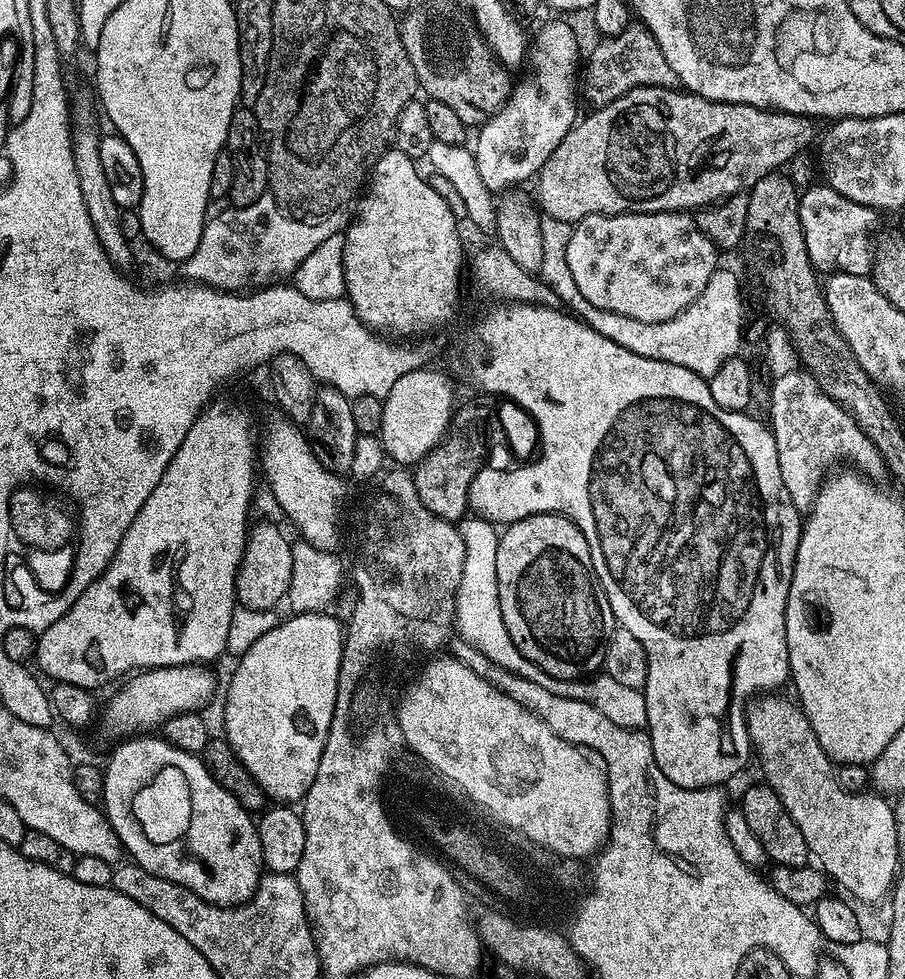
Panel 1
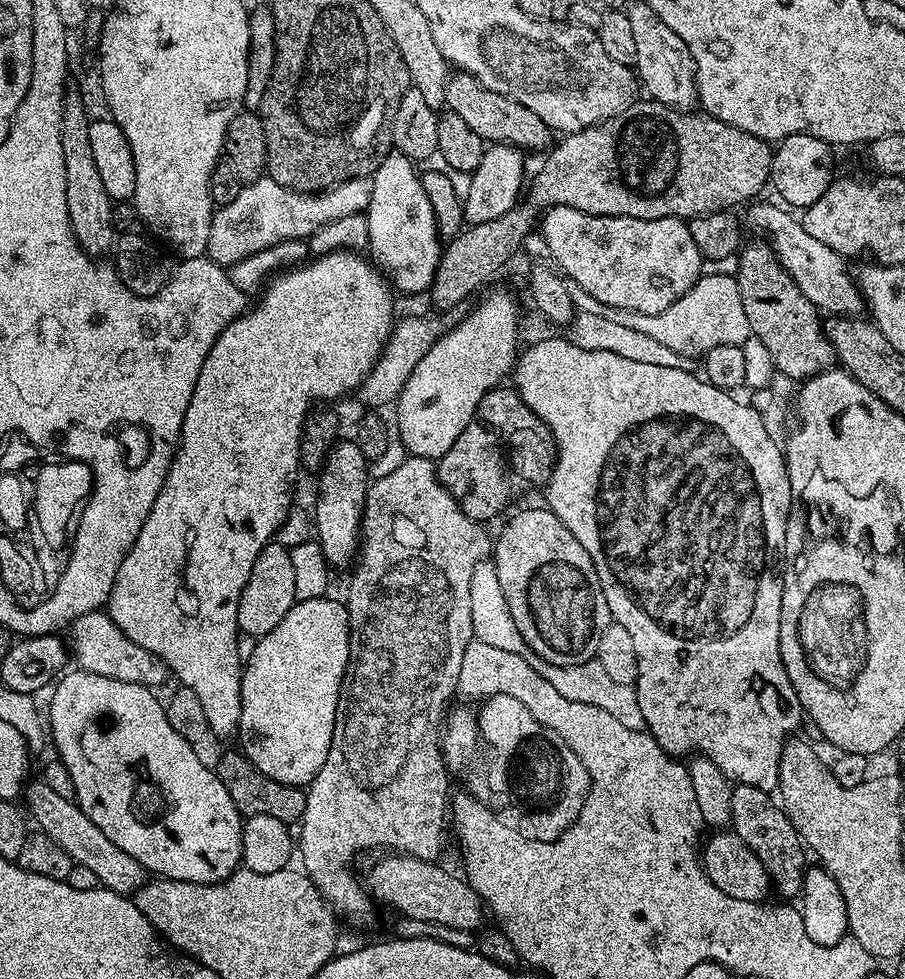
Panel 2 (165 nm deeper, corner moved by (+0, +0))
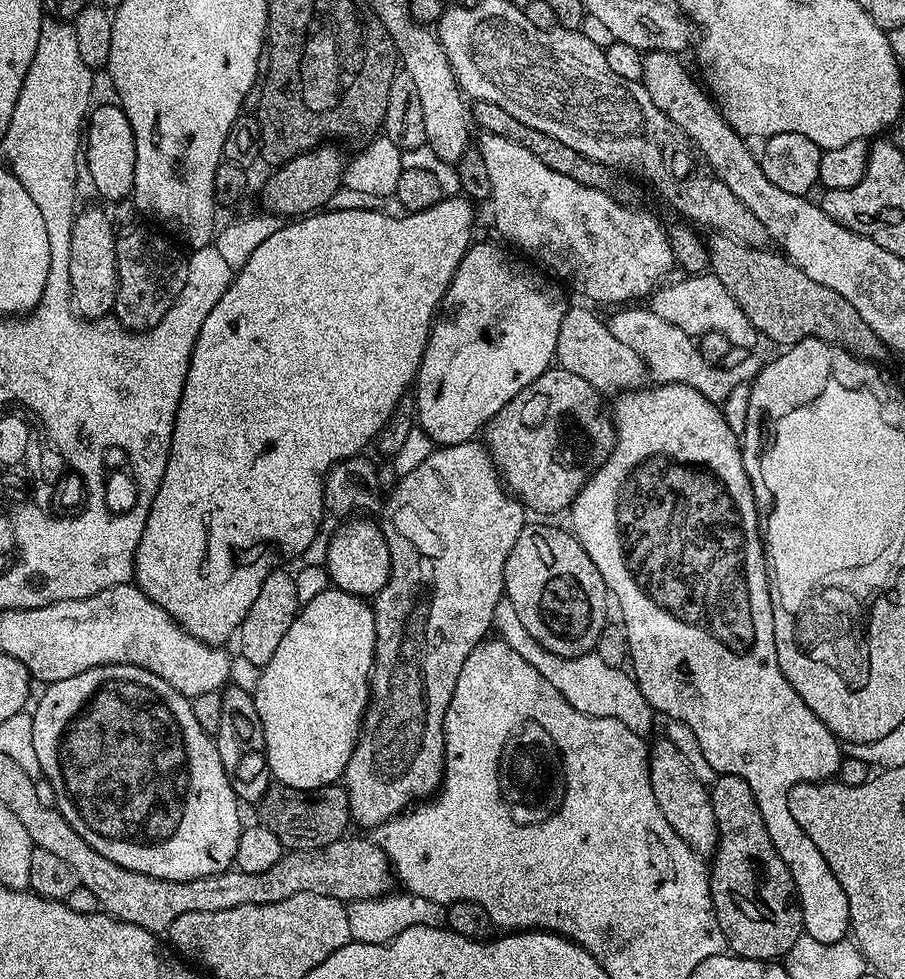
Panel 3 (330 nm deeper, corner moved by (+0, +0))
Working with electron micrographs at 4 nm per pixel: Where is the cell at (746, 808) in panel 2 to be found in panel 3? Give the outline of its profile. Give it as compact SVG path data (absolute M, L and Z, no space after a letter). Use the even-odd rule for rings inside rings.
M720 774L717 775L710 789L713 792L718 842L710 860L708 885L712 909L718 918L718 926L724 935L724 943L737 956L745 956L751 960L779 961L787 957L794 942L798 942L798 938L804 932L800 900L796 897L796 887L790 870L786 862L782 862L778 850L774 850L774 842L770 842L770 834L766 834L766 822L762 822L758 802L747 782L737 776Z

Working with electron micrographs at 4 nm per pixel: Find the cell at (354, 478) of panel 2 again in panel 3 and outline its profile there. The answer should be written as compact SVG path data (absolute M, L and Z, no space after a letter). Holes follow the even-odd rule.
M352 518L332 536L328 544L328 579L335 587L355 596L375 598L386 586L392 573L390 550L384 537L383 527L379 523L371 524L368 518Z

